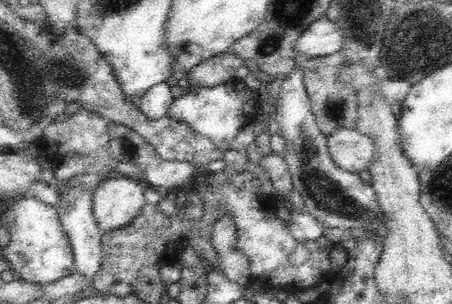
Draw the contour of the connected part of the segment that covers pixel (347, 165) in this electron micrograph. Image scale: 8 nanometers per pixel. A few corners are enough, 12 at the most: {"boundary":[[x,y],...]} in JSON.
{"boundary":[[357,128],[327,135],[335,165],[351,173],[367,170],[371,137]]}

